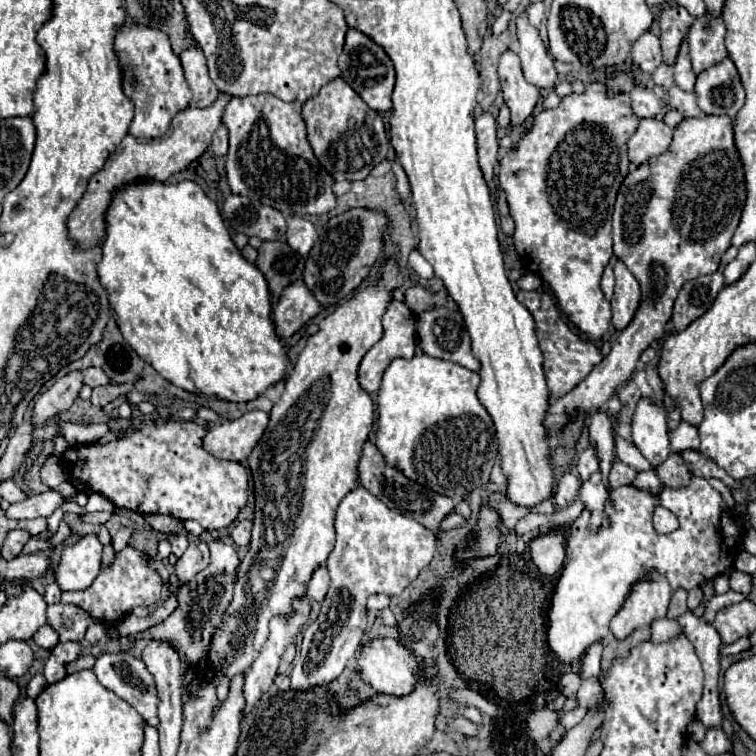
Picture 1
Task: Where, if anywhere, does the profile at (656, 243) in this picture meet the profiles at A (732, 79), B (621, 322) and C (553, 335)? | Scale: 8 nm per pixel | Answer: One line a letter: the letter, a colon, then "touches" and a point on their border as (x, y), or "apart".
A: touches (718, 115)
B: touches (639, 291)
C: touches (578, 383)

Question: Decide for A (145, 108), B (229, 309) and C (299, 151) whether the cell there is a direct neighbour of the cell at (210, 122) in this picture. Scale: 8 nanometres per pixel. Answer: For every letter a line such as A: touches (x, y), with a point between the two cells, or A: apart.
A: touches (164, 133)
B: touches (119, 188)
C: touches (223, 111)

